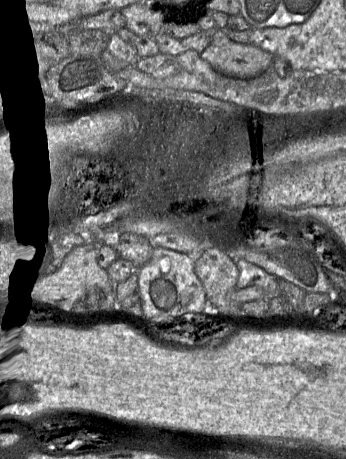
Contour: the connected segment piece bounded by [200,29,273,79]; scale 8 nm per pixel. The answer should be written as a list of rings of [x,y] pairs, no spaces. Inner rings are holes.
[[[216,29],[209,46],[200,54],[216,71],[234,78],[251,79],[267,69],[273,55],[248,43],[232,41],[223,31]]]

